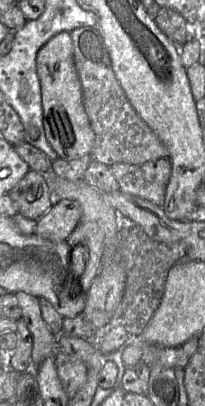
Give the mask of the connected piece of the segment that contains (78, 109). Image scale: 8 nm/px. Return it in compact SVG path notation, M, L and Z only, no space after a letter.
M69 32L54 35L38 50L36 71L41 91L43 133L47 142L61 159L73 160L91 154L95 134L83 106Z

